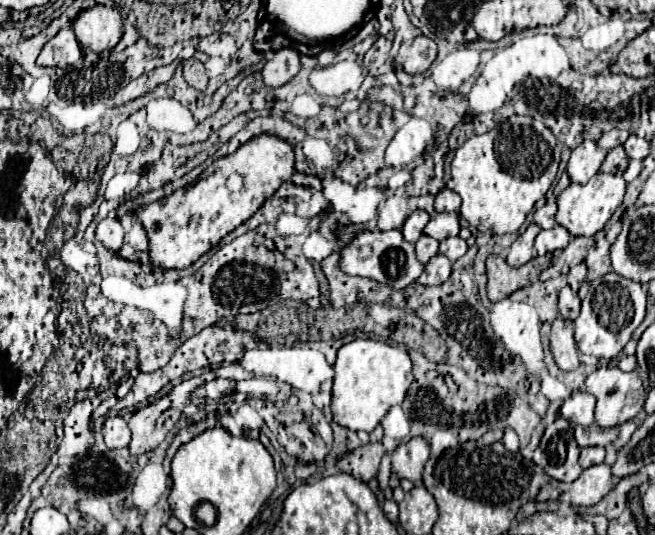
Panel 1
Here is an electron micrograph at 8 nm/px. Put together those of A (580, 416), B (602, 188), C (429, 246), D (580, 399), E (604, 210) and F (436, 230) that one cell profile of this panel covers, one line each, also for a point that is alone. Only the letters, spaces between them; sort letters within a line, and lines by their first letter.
A D
B E
C
F

